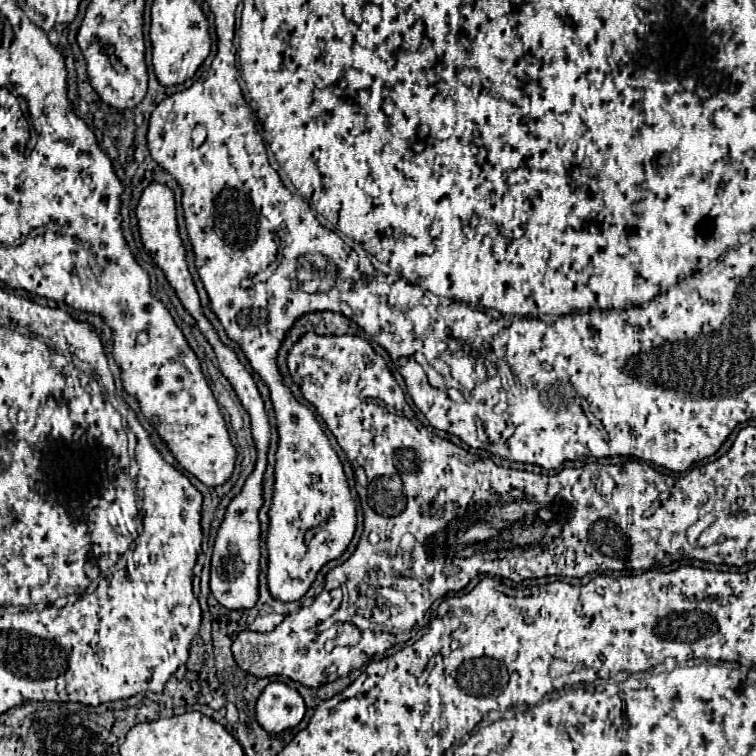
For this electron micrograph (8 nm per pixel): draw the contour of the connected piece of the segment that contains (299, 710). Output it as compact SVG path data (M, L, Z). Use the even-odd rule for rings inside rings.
M275 681L269 683L257 699L257 723L267 733L281 733L301 723L305 715L303 697L295 687Z

